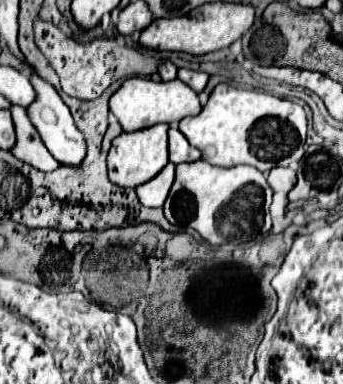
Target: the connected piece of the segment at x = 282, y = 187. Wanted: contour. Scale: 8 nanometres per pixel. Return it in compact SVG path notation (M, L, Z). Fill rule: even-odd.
M275 167L271 169L269 177L267 177L271 189L273 189L273 213L285 213L285 205L287 205L287 193L295 187L297 177L295 171L291 171L289 167Z

